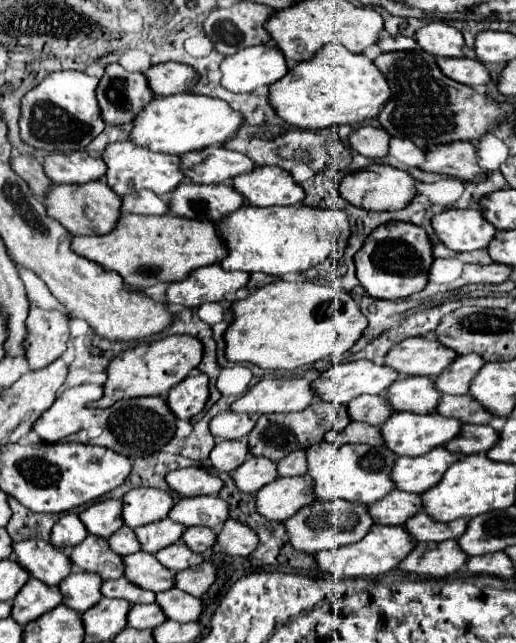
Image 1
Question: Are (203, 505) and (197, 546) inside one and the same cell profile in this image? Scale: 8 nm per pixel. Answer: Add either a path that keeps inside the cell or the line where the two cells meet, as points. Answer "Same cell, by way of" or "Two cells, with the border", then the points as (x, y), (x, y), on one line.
Two cells, with the border (185, 528), (194, 526), (207, 526), (208, 528), (211, 528), (213, 531), (217, 532)

